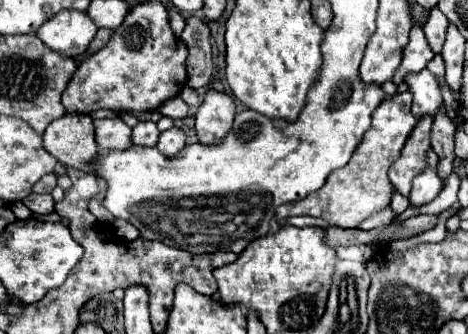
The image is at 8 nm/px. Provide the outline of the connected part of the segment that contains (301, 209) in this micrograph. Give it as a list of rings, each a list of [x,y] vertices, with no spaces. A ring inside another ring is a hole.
[[[410,91],[396,93],[394,97],[384,99],[372,113],[370,131],[366,131],[366,135],[364,135],[362,143],[356,147],[350,163],[346,163],[346,167],[342,167],[338,171],[332,171],[328,175],[324,187],[310,193],[308,199],[278,207],[278,211],[276,211],[278,221],[284,221],[290,215],[312,215],[312,217],[320,217],[320,219],[328,221],[334,227],[354,229],[364,219],[368,219],[372,213],[388,207],[392,191],[394,191],[394,187],[388,179],[388,169],[398,159],[410,131],[416,125],[416,117],[410,113],[410,107],[412,107]]]

